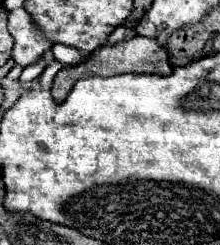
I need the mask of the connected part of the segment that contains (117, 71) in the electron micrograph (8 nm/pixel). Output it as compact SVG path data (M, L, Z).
M129 37L125 41L119 41L115 45L105 45L99 51L93 51L85 61L81 61L79 65L69 65L63 67L55 79L53 79L53 87L51 87L51 95L55 99L55 103L63 103L65 97L69 95L71 87L75 85L75 81L83 79L83 77L93 77L93 75L101 75L101 77L111 77L111 75L123 75L123 73L157 73L157 75L169 75L171 73L171 65L169 65L169 53L165 47L157 45L155 39L147 39L147 37Z

